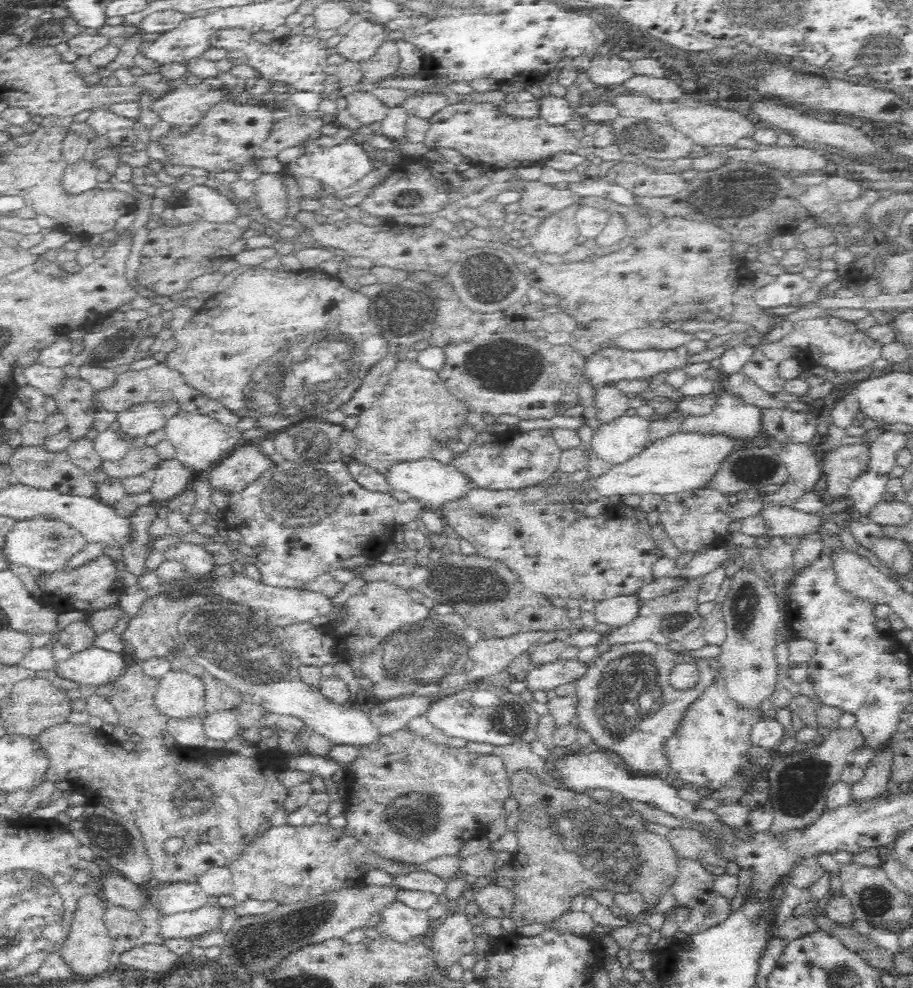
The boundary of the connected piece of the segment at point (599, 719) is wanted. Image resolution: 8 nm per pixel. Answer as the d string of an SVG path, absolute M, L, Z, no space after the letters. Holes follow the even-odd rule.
M652 640L616 644L591 660L585 673L576 680L576 696L579 704L575 724L581 735L598 746L600 752L610 750L618 754L624 766L628 768L628 774L645 776L658 774L671 765L671 759L667 754L667 743L683 728L692 704L702 696L704 690L712 686L712 682L716 681L718 669L717 659L714 657L694 658L688 650L673 651L668 649L667 645L656 644ZM686 660L699 665L700 680L692 690L678 692L668 684L668 673L673 664Z

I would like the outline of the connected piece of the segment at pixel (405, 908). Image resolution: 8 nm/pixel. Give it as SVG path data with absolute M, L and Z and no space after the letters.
M398 899L381 912L382 921L375 927L378 932L398 942L406 942L424 934L430 926L430 917L425 910L410 907Z

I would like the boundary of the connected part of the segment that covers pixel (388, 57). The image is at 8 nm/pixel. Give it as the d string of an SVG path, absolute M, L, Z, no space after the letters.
M387 38L374 54L374 58L359 63L359 71L362 74L360 83L378 84L388 76L397 75L400 64L402 64L400 49L392 39Z

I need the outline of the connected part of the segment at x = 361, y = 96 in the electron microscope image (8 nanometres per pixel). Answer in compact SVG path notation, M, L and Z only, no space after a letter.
M364 91L353 92L347 95L350 114L367 126L372 122L380 122L388 116L392 106L384 104L379 98Z

